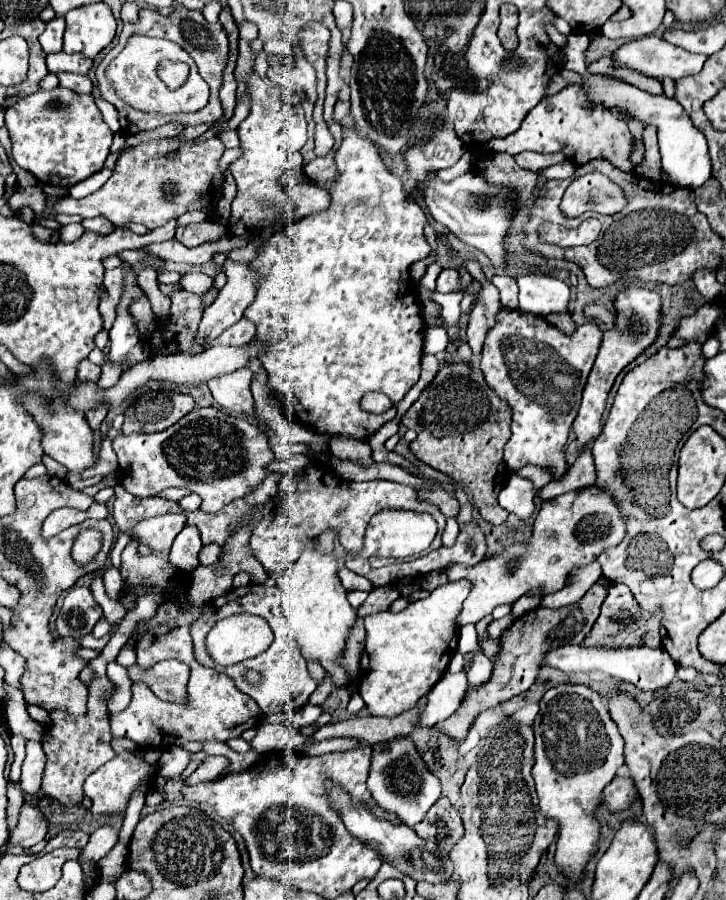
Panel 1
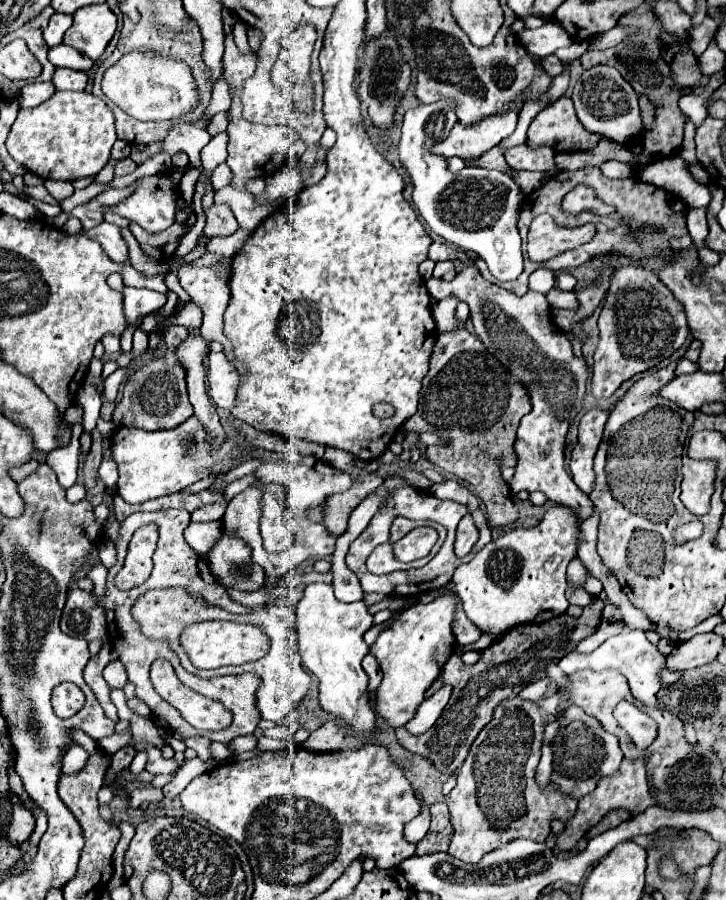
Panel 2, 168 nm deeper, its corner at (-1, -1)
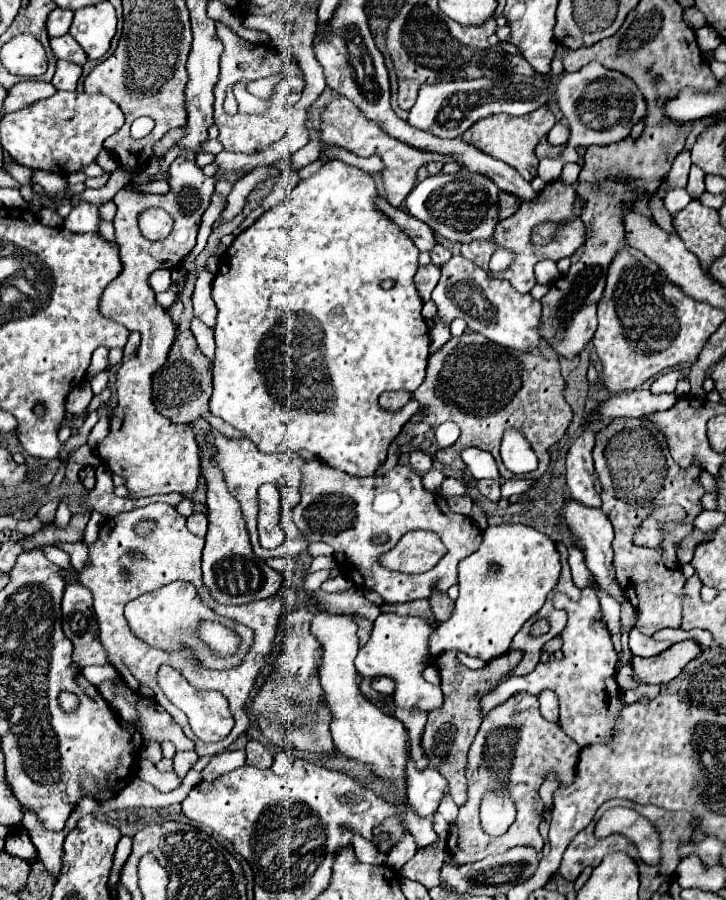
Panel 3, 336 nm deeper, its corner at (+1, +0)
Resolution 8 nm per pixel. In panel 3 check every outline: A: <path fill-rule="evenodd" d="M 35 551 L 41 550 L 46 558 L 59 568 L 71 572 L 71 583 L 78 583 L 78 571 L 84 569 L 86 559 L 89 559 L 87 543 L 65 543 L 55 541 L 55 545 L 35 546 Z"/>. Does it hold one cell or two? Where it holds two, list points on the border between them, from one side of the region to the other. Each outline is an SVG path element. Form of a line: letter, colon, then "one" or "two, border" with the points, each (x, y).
A: two, border (54, 545), (57, 545), (68, 555), (69, 563), (77, 571)

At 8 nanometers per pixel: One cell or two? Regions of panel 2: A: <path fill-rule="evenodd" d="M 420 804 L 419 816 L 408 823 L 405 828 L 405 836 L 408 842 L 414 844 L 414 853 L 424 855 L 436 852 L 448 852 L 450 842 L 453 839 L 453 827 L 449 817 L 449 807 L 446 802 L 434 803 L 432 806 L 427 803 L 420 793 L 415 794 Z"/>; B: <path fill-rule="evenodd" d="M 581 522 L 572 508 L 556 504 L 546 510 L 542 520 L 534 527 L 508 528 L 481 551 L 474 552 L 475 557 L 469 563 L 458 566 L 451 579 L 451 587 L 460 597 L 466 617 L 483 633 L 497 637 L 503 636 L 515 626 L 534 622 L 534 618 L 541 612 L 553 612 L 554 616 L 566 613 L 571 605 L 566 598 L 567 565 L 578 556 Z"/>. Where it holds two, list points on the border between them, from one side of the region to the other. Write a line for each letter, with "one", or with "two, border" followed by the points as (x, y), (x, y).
A: two, border (431, 806), (430, 822), (427, 831), (414, 845)
B: one

